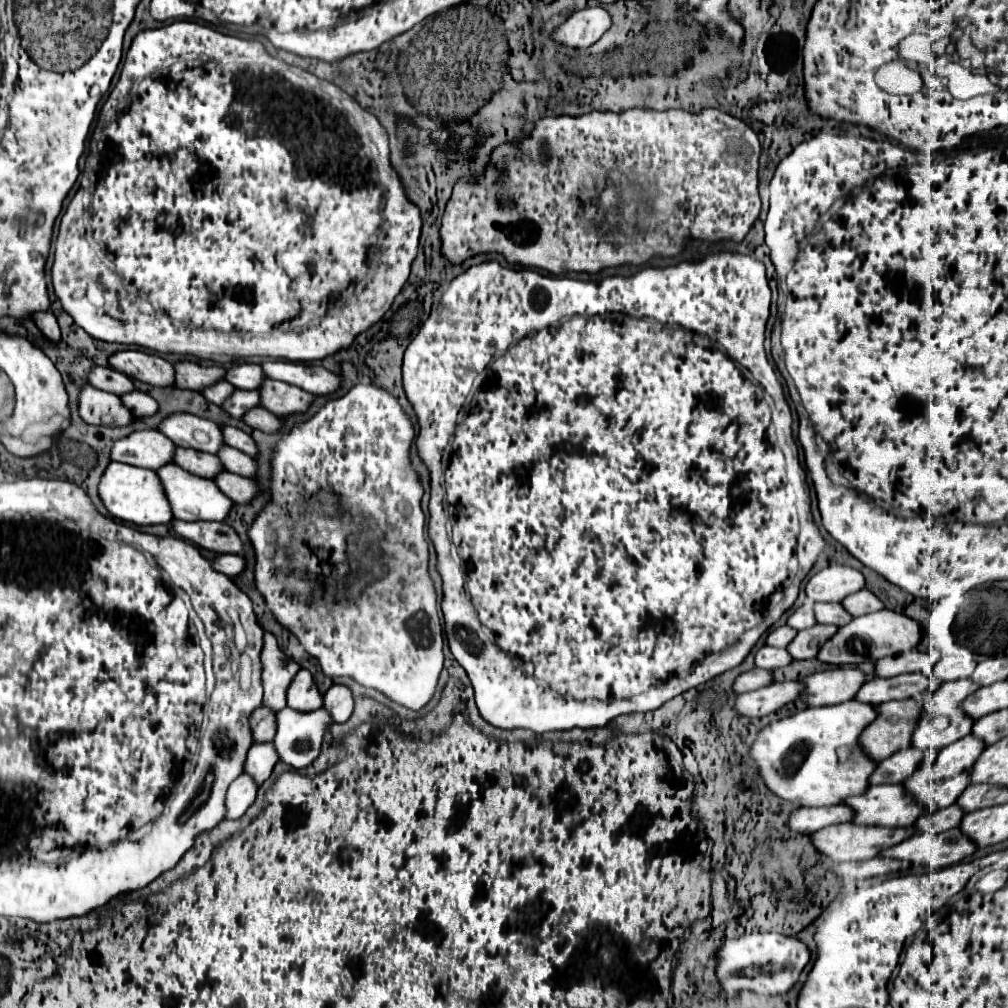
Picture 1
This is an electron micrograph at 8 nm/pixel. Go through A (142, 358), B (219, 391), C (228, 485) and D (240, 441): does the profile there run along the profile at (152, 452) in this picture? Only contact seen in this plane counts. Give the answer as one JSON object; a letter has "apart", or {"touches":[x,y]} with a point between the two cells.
{"A":"apart","B":"apart","C":"apart","D":"apart"}

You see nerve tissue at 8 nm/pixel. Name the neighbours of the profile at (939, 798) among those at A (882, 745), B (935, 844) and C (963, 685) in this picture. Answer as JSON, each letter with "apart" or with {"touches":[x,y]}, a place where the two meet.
{"A":"apart","B":"apart","C":{"touches":[955,741]}}

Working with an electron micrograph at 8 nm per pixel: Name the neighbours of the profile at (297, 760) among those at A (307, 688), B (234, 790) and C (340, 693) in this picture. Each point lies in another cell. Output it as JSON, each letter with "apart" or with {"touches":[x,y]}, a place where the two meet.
{"A":{"touches":[302,711]},"B":"apart","C":{"touches":[328,713]}}

